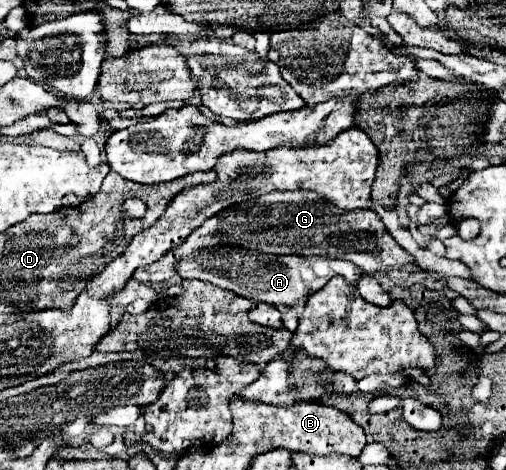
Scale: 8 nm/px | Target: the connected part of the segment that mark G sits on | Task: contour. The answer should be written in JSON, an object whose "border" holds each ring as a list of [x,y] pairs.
{"border":[[[284,191],[268,193],[238,205],[232,205],[210,219],[206,219],[188,239],[164,253],[158,261],[148,267],[134,271],[132,279],[142,283],[162,283],[176,273],[176,263],[190,257],[196,251],[216,247],[216,245],[236,245],[244,249],[258,249],[260,253],[274,255],[326,255],[332,259],[346,259],[358,265],[364,273],[384,271],[388,267],[400,267],[414,263],[414,257],[406,253],[386,231],[380,217],[372,209],[354,209],[342,211],[330,207],[330,203],[316,193],[302,191]]]}

